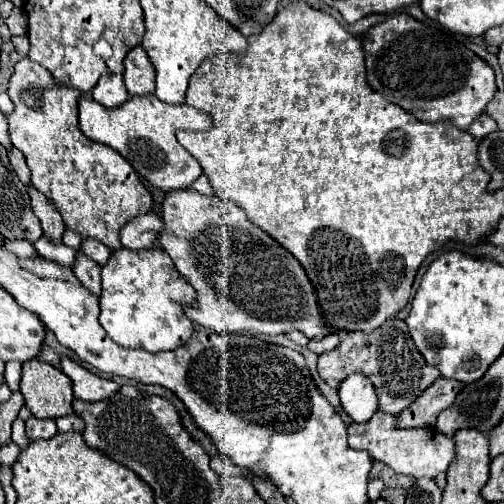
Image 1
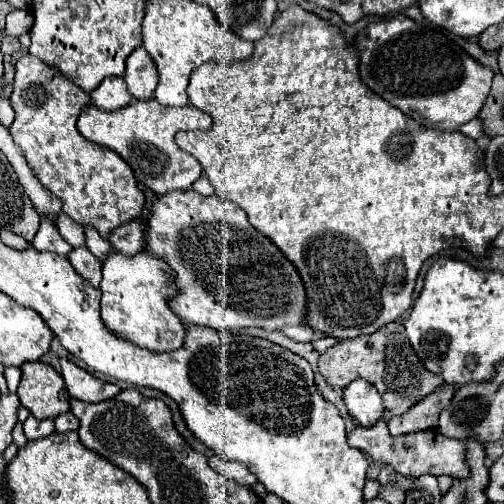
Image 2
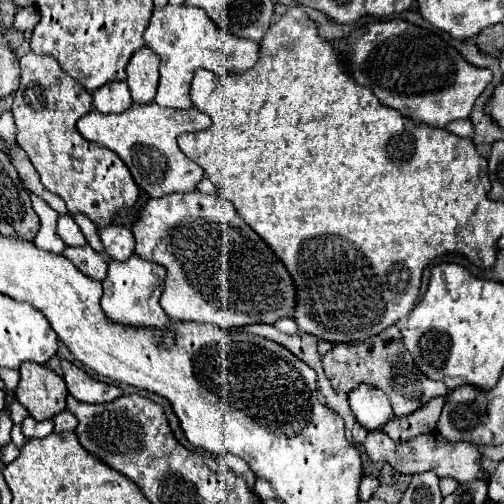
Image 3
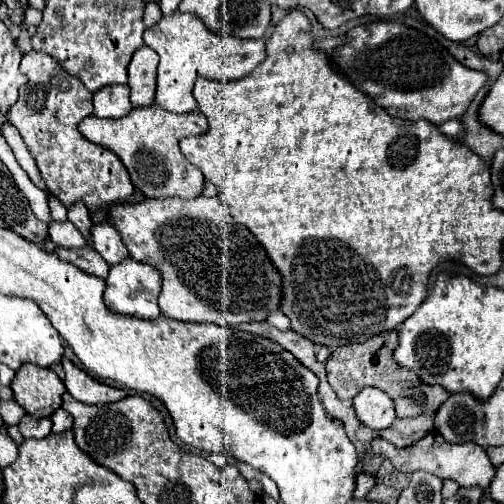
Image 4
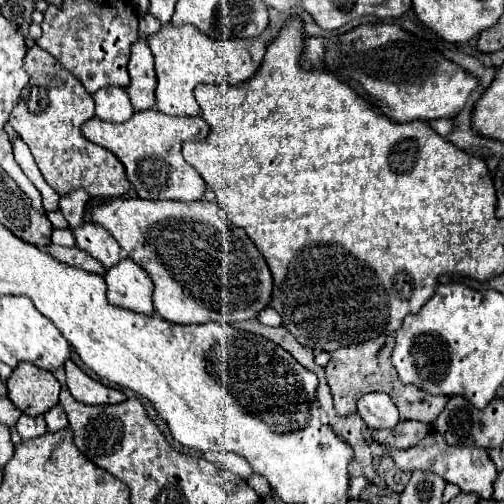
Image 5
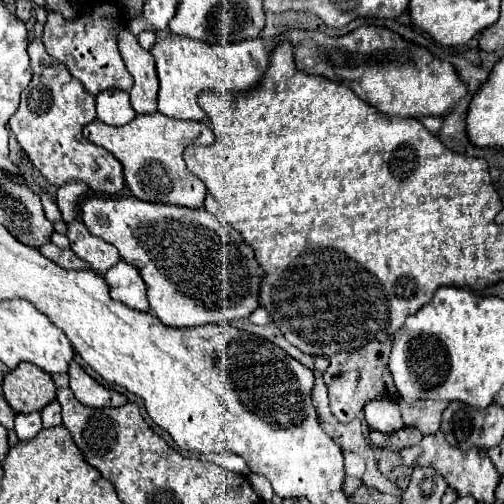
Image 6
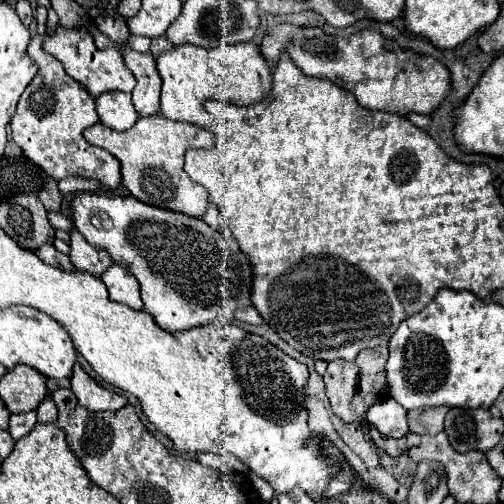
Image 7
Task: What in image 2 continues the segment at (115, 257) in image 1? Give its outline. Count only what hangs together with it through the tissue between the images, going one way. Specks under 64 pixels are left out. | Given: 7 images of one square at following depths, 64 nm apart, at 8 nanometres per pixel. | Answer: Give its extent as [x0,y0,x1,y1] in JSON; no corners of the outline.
[102,252,184,352]

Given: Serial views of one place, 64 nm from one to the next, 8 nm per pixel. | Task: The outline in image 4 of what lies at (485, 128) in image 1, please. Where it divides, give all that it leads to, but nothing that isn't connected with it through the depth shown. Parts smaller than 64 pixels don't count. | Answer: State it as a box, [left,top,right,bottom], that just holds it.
[440,120,462,138]

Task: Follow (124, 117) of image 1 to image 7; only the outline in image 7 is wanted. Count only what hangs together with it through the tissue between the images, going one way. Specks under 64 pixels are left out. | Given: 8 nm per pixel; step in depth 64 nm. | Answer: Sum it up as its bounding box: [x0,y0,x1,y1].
[84,114,214,218]

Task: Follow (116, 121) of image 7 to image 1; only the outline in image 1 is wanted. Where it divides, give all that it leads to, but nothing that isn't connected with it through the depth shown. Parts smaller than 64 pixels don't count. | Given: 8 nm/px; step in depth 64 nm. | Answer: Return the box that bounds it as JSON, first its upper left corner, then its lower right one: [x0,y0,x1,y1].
[90,74,130,108]

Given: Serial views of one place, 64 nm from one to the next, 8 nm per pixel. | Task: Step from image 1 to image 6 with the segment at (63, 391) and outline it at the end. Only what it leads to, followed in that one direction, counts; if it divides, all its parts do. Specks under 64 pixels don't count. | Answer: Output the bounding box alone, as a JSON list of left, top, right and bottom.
[2,362,56,412]

